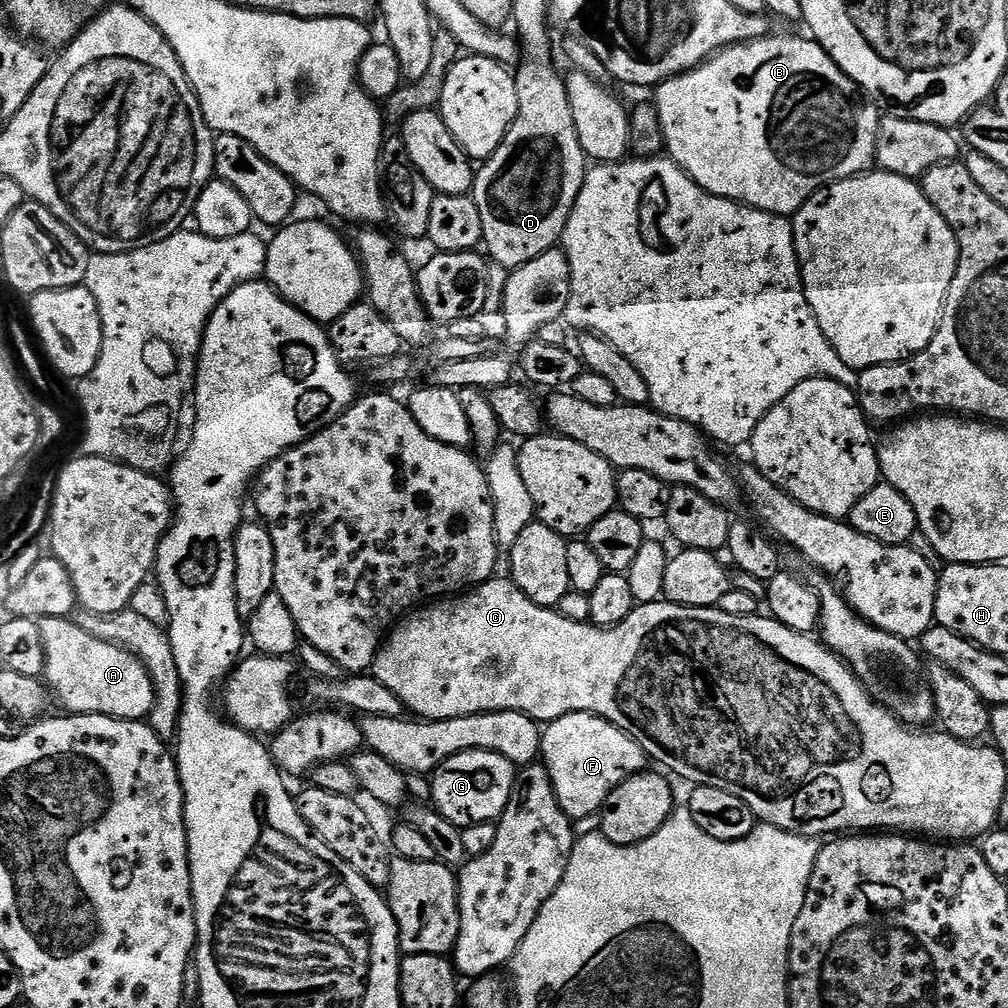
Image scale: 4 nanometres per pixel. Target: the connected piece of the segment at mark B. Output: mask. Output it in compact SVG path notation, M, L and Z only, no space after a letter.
M769 34L763 36L761 40L751 40L749 44L731 44L705 60L703 64L699 64L697 68L691 68L688 72L683 72L681 76L671 76L669 80L655 85L654 107L664 135L664 148L672 161L699 188L705 188L707 192L715 196L724 196L727 200L734 200L737 204L747 204L750 208L791 218L819 188L825 188L827 184L834 184L837 180L848 180L852 176L859 176L873 167L876 159L876 139L882 119L881 109L865 99L855 82L832 61L828 51L815 38L804 36Z

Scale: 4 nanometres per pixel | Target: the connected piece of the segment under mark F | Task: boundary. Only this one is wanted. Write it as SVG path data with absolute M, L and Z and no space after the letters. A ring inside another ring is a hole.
M571 712L551 721L540 737L539 759L548 771L562 810L571 821L599 813L608 795L619 784L646 768L642 746L618 730L618 726L591 712Z

